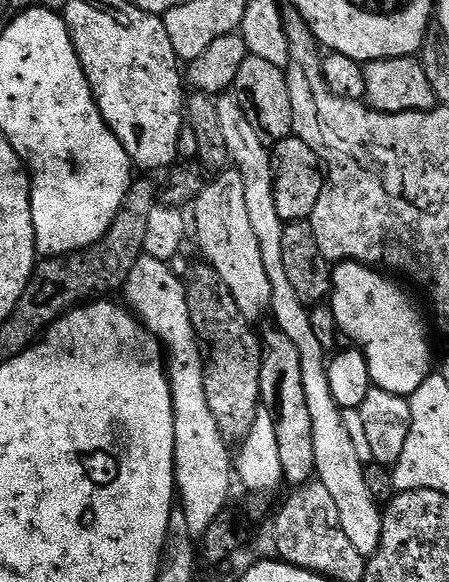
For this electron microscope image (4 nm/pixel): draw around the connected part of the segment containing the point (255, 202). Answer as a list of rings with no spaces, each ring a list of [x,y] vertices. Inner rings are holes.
[[[231,96],[232,99],[223,98],[218,104],[219,115],[221,117],[221,126],[227,140],[228,152],[235,168],[241,173],[241,179],[245,185],[245,201],[248,204],[248,215],[252,220],[252,227],[256,230],[257,240],[260,241],[261,257],[264,261],[265,273],[269,277],[270,283],[270,306],[276,317],[277,328],[291,337],[292,343],[300,352],[301,373],[303,374],[304,395],[308,397],[308,413],[312,413],[312,435],[316,445],[316,475],[317,478],[336,497],[336,507],[340,509],[340,517],[344,525],[344,531],[348,533],[348,539],[360,553],[367,557],[378,552],[378,546],[382,540],[382,516],[383,508],[372,497],[368,489],[366,480],[366,467],[362,463],[360,447],[354,443],[352,434],[345,427],[343,417],[343,408],[338,406],[336,397],[332,395],[332,385],[329,384],[327,377],[328,351],[323,347],[317,338],[316,332],[312,328],[312,319],[307,302],[300,296],[296,287],[290,280],[287,271],[286,259],[283,255],[283,233],[285,231],[285,222],[276,210],[275,191],[274,191],[274,173],[276,170],[273,154],[266,146],[267,142],[263,139],[261,132],[253,124],[246,109],[242,106],[239,96]]]

